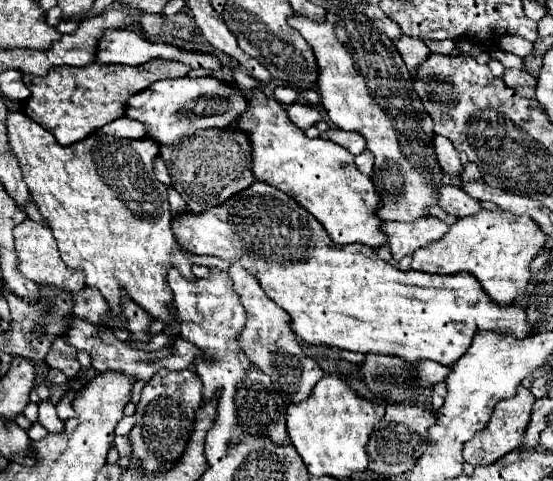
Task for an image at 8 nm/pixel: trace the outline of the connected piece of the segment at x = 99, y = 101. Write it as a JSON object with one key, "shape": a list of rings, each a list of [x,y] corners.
{"shape":[[[150,60],[138,66],[122,66],[122,64],[90,64],[86,68],[66,68],[58,66],[48,72],[48,76],[24,76],[26,86],[30,88],[30,98],[26,102],[26,116],[36,120],[42,128],[52,132],[56,140],[64,146],[74,144],[86,138],[90,132],[102,128],[104,124],[122,118],[128,106],[128,98],[146,90],[156,80],[164,78],[182,78],[192,68],[174,62],[174,60]]]}

